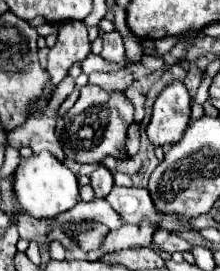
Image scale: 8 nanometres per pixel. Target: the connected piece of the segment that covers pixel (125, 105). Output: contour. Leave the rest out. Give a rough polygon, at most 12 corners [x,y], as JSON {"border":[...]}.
{"border":[[86,84],[56,124],[66,158],[124,160],[134,108]]}

